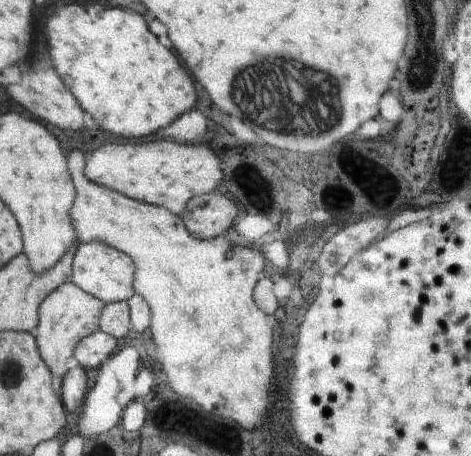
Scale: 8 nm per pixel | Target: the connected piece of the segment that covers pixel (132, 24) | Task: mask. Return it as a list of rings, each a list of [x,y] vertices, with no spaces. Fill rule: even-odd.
[[[68,4],[46,18],[46,40],[52,66],[62,76],[64,86],[74,94],[90,124],[123,138],[146,138],[160,128],[170,126],[174,118],[194,108],[196,88],[190,74],[178,64],[176,56],[166,50],[148,30],[146,20],[138,12],[122,8],[102,8],[102,4]]]

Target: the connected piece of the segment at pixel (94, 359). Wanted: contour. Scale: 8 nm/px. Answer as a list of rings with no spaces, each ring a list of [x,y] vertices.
[[[96,330],[78,342],[74,348],[73,363],[84,370],[96,370],[109,356],[117,352],[117,338]]]

